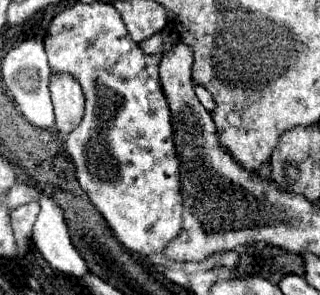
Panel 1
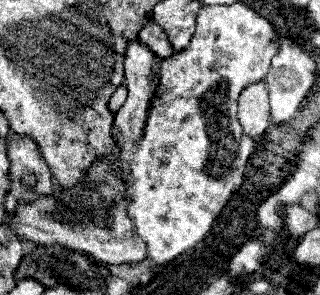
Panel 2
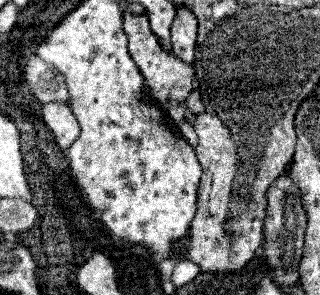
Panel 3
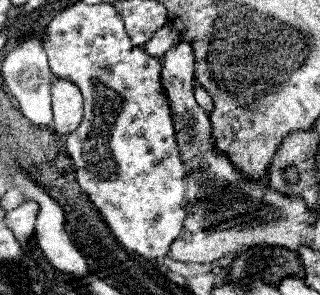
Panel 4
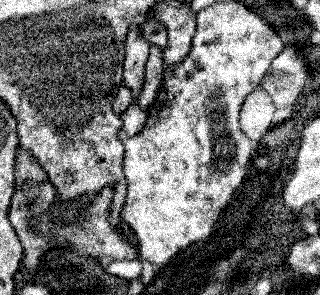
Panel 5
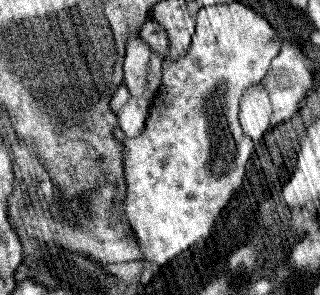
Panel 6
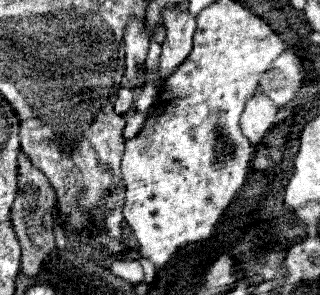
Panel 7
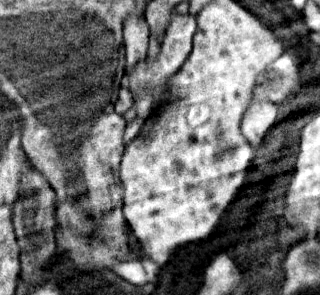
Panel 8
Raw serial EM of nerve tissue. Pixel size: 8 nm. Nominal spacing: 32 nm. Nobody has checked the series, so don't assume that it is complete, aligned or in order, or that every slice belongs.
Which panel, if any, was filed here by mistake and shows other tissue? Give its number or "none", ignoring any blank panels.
none

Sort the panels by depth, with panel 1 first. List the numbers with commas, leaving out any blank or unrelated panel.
1, 4, 2, 6, 5, 7, 8, 3

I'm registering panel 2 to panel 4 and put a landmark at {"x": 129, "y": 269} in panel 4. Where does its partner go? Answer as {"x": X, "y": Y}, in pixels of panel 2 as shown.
{"x": 190, "y": 269}

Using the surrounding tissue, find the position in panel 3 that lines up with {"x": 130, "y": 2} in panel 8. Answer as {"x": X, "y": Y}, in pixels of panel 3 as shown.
{"x": 189, "y": 2}

